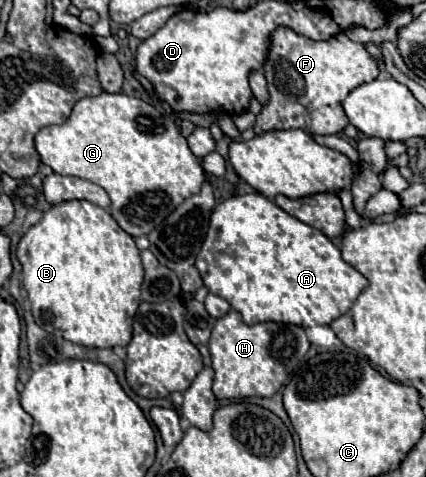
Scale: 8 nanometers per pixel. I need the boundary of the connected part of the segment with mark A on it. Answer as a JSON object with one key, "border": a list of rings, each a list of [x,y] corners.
{"border":[[[257,192],[231,196],[213,208],[209,230],[201,244],[201,252],[197,254],[195,266],[209,292],[227,300],[231,308],[243,316],[245,324],[297,324],[305,328],[306,334],[307,328],[329,326],[331,320],[345,314],[369,284],[363,274],[341,258],[339,248],[323,232],[289,216],[275,202]]]}

